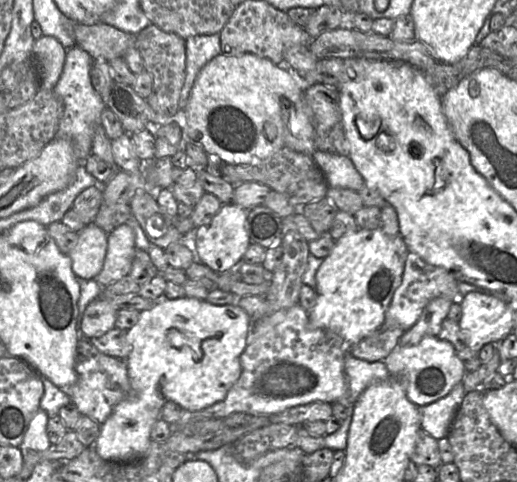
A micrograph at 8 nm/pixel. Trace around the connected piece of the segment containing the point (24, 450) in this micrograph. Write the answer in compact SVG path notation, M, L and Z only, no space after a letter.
M39 408L30 420L28 429L19 446L24 462L36 466L42 452L51 445L46 430L48 419L49 415Z

